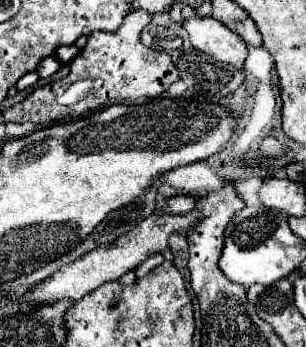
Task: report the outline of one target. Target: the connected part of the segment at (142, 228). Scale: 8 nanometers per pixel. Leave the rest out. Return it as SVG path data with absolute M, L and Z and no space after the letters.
M189 211L185 215L149 215L147 219L139 222L137 227L133 227L129 233L121 235L113 243L109 243L109 245L97 245L95 249L87 251L81 259L77 259L77 261L73 261L69 265L63 265L49 279L41 281L37 287L33 287L31 291L23 293L17 301L19 303L29 303L33 307L33 305L55 303L55 301L61 301L61 299L71 299L71 301L83 299L87 293L91 293L99 285L103 285L107 281L117 281L127 271L135 269L141 261L145 261L149 255L161 253L167 247L169 235L173 231L179 231L179 233L185 235L187 229L191 225L195 225L193 221L199 221L199 213L195 213L195 211Z

